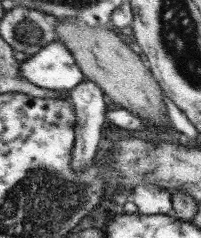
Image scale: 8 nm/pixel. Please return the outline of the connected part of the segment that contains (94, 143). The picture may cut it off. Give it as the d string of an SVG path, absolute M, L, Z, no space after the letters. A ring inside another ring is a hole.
M85 80L73 87L69 95L78 119L70 167L74 171L84 173L86 167L90 167L98 153L98 143L102 139L102 127L106 123L104 91L93 81Z

